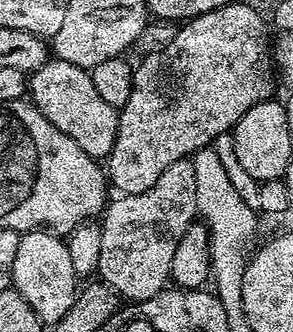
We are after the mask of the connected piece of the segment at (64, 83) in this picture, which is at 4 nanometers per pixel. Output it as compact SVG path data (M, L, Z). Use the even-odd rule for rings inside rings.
M54 57L48 58L41 69L30 72L29 99L48 121L65 133L65 137L73 137L73 141L77 141L85 153L97 161L106 160L113 149L113 141L117 141L119 113L113 105L101 101L88 68L69 65L69 61Z

